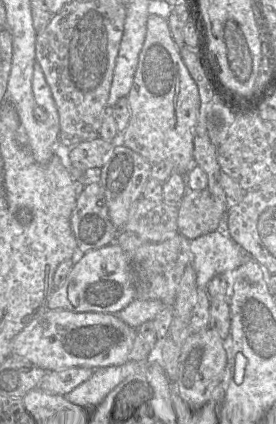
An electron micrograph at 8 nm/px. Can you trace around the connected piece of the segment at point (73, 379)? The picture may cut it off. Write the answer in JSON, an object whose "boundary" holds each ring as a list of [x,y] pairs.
{"boundary":[[[68,368],[47,372],[42,378],[38,389],[66,397],[86,382],[93,372],[94,370],[89,368]]]}

